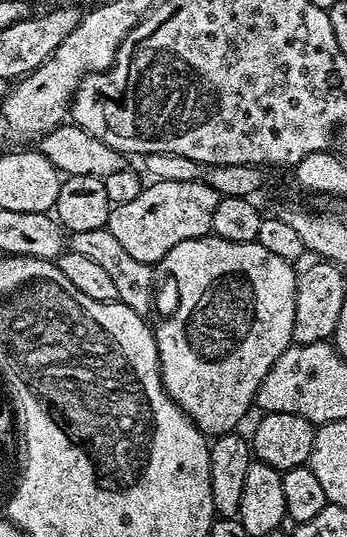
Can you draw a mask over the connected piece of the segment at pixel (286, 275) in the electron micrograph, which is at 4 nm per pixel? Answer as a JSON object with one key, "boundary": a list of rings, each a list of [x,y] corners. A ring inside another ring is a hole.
{"boundary":[[[215,236],[174,244],[166,252],[162,266],[176,281],[176,307],[169,318],[154,326],[166,392],[205,436],[231,434],[247,416],[248,409],[253,409],[258,388],[266,380],[266,372],[270,372],[274,360],[293,345],[297,271],[293,263],[274,256],[258,241],[231,242]]]}

